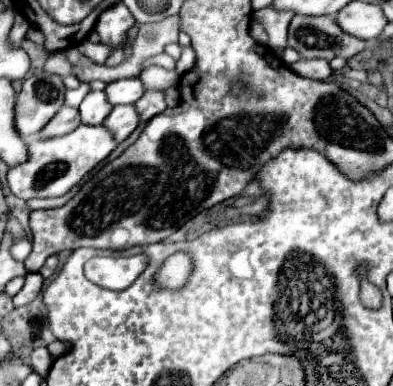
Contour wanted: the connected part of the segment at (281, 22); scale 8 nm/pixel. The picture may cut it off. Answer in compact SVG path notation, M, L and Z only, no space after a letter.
M270 6L252 14L252 18L264 26L264 30L268 34L268 46L274 50L286 48L286 32L288 32L288 24L290 24L292 16L294 14L290 14L290 12L276 12Z

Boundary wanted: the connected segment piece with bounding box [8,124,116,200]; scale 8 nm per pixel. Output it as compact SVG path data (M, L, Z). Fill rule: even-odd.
M80 124L66 136L36 140L28 144L28 162L8 170L8 184L12 194L22 200L30 198L52 198L72 190L94 166L98 166L116 148L114 138L104 126Z

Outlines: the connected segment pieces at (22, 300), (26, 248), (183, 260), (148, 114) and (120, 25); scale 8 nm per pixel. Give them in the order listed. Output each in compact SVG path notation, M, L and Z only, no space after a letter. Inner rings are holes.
M28 272L24 288L14 296L14 306L24 306L24 304L32 302L38 296L38 292L40 292L42 282L44 282L44 278L38 272Z
M26 238L26 240L16 242L16 244L12 246L10 254L12 254L12 258L14 258L14 260L26 260L26 258L28 258L28 254L30 254L30 248L32 248L32 242Z
M186 252L168 256L154 274L154 282L160 288L180 289L188 281L193 270L192 259Z
M146 92L140 100L136 100L136 112L140 114L140 122L148 122L152 116L166 110L164 92Z
M118 2L116 6L110 6L108 10L104 10L94 26L94 30L100 36L100 44L106 46L122 46L126 42L128 30L136 24L136 20L132 18L130 10Z

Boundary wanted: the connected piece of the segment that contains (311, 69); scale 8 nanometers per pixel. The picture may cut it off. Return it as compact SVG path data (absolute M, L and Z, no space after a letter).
M318 58L301 59L290 66L290 70L294 70L296 74L307 78L318 78L318 80L328 80L332 76L332 68L330 62L318 60Z

